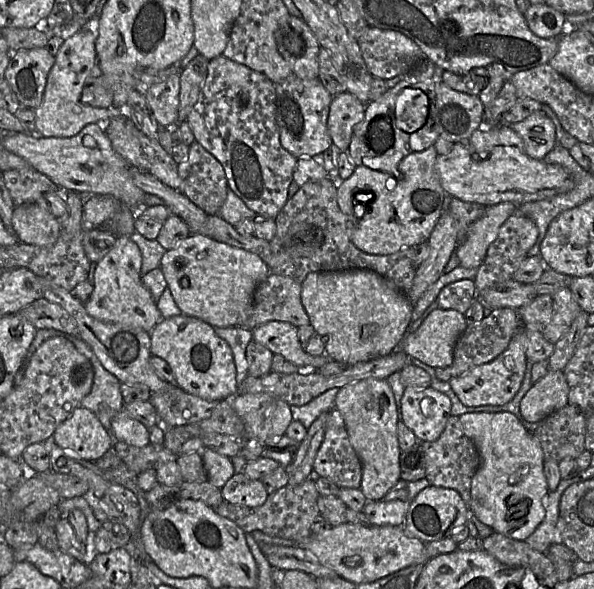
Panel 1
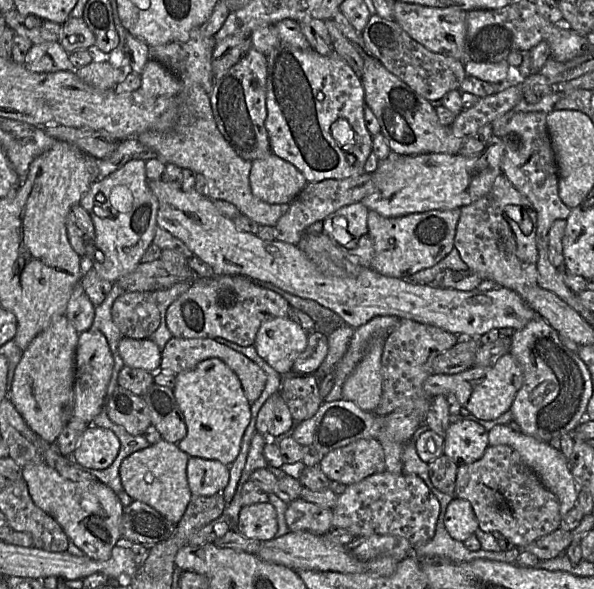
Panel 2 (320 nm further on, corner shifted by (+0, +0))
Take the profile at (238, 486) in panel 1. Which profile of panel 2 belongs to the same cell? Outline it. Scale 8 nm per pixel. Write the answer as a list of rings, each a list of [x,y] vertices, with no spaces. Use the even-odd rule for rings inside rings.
[[[270,502],[243,506],[239,513],[237,531],[261,542],[276,538],[278,521]]]

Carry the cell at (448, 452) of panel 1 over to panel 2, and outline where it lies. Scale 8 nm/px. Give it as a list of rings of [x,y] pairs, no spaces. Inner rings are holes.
[[[489,445],[479,460],[458,465],[454,496],[470,502],[481,530],[498,531],[516,547],[552,533],[560,528],[563,518],[557,497],[508,445]]]

